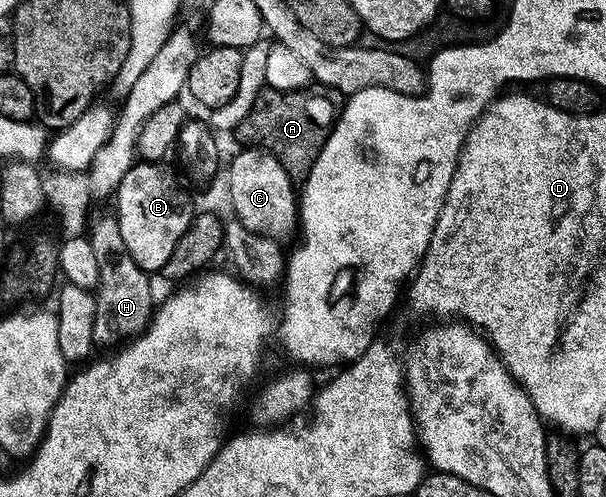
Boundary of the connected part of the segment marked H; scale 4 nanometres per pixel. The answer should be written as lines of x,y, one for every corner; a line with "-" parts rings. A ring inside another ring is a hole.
116,217
90,227
89,241
101,268
97,291
97,316
95,317
95,340
100,347
130,343
139,337
148,326
157,310
157,301
151,295
152,279
129,256
125,239
121,237
121,224

